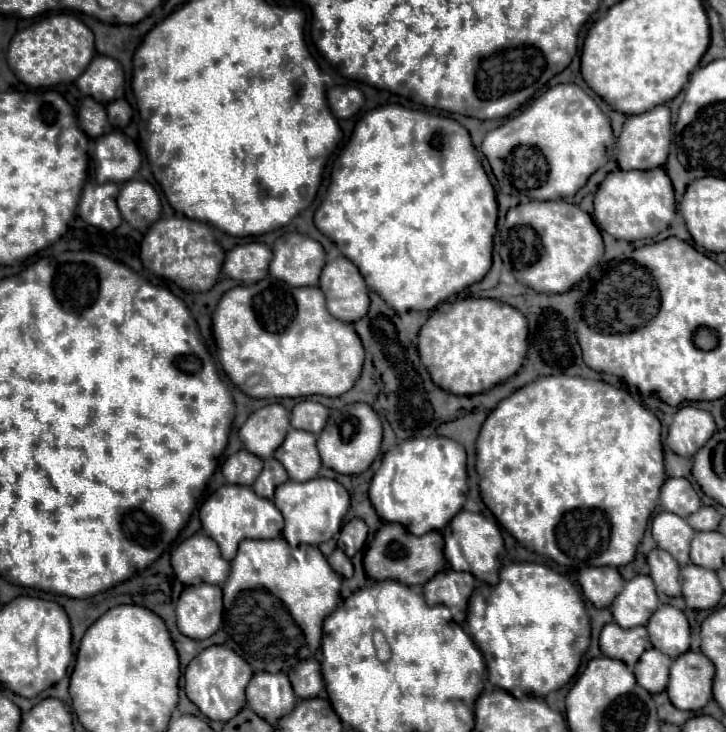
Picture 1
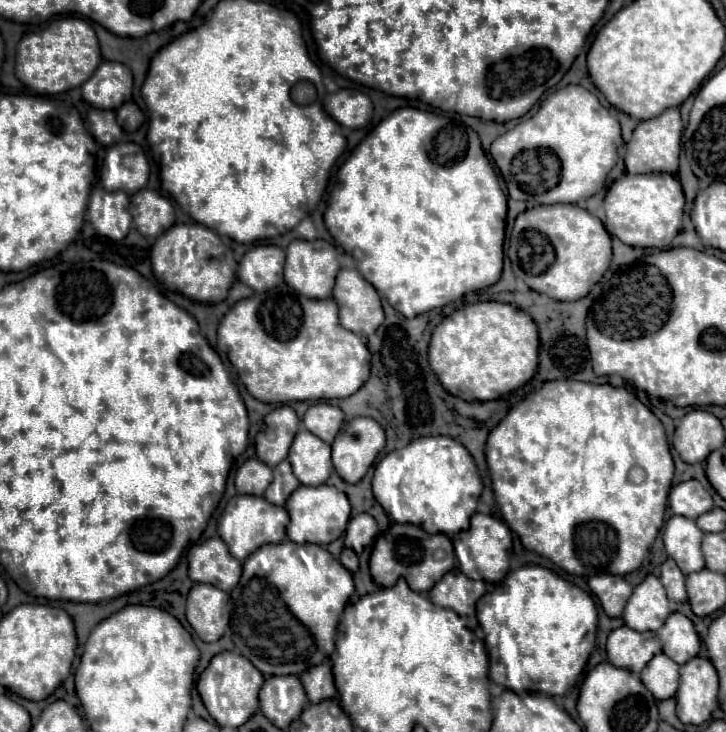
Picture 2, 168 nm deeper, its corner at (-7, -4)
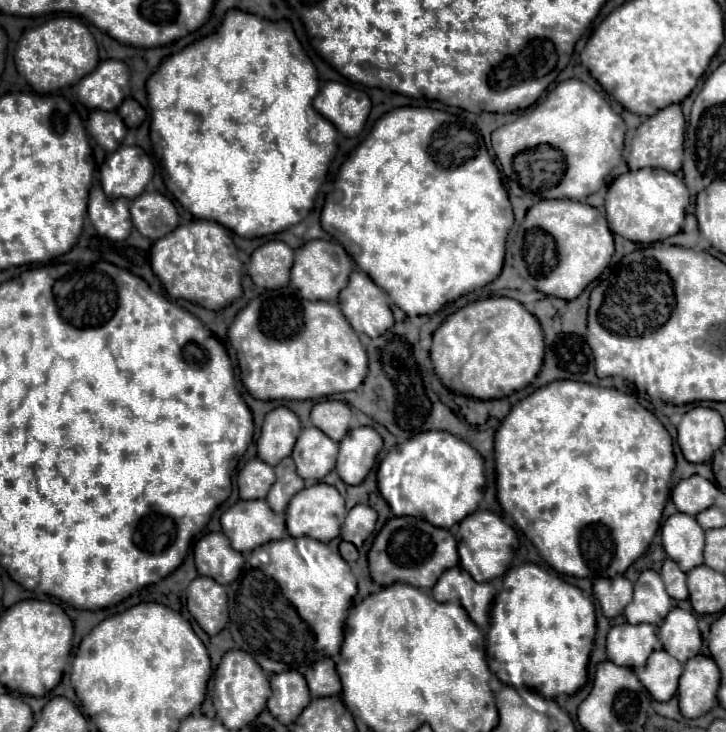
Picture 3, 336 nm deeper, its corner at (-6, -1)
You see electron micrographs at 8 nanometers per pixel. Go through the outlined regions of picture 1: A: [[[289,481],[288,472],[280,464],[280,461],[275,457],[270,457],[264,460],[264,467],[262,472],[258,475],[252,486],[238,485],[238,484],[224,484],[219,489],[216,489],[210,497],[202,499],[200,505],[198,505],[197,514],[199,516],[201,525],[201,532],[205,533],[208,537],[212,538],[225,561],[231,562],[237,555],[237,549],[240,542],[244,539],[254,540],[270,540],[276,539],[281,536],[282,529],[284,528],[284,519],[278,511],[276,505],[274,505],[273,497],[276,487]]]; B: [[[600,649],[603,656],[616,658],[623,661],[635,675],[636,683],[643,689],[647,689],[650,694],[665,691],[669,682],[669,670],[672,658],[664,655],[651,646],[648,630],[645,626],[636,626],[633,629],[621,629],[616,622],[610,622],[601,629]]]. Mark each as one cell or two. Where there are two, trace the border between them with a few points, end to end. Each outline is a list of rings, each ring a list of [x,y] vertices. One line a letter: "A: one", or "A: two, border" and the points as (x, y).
A: two, border (252, 486), (251, 488), (259, 496), (272, 500)
B: two, border (651, 647), (639, 657), (633, 669)

